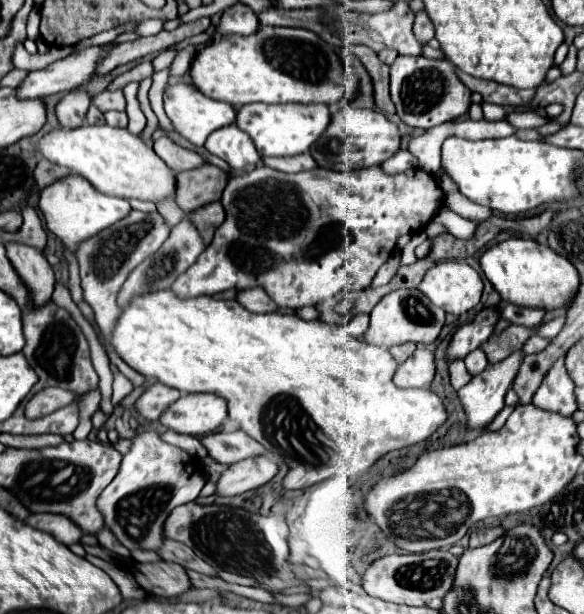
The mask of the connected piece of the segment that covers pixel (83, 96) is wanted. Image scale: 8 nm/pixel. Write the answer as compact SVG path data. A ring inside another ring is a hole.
M84 87L68 91L56 105L56 117L62 127L80 127L86 123L86 111L90 107L90 95Z

